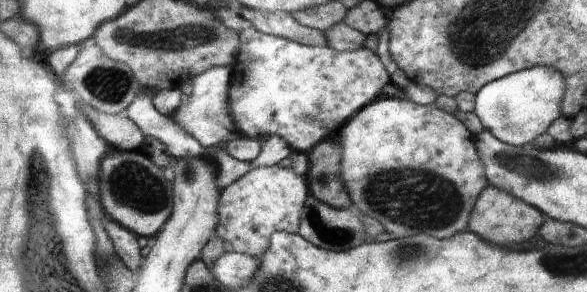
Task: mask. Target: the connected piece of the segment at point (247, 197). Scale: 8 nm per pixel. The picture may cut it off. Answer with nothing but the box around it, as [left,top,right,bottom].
[219,164,310,261]

